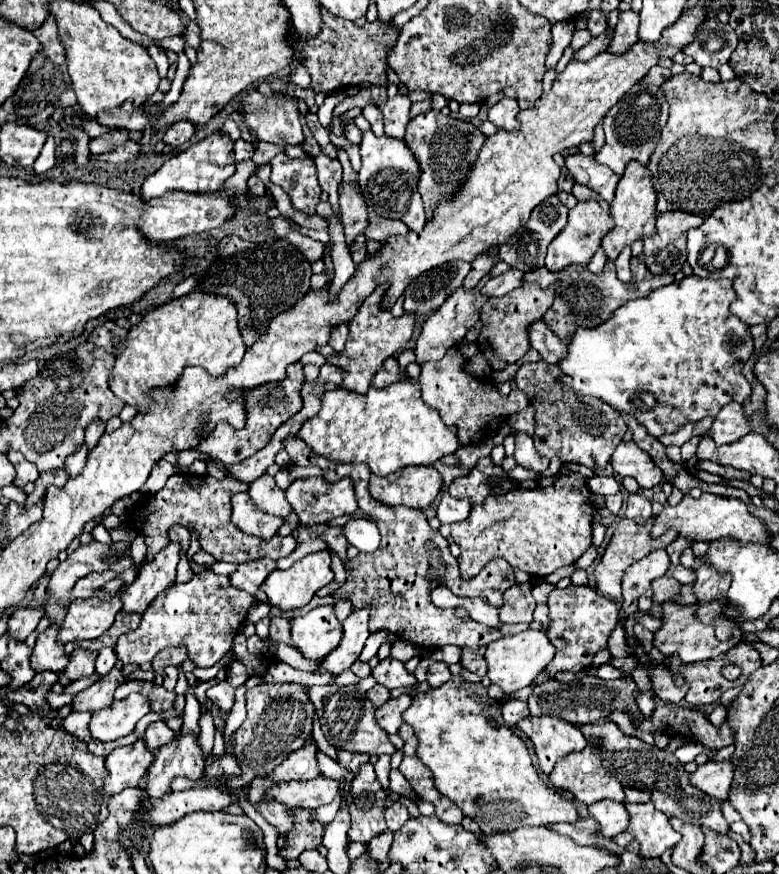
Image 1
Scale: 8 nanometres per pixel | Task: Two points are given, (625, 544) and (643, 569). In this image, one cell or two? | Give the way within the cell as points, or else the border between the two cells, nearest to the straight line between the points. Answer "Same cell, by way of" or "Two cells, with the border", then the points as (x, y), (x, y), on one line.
Two cells, with the border (622, 602), (621, 583), (624, 572), (632, 564), (657, 550)

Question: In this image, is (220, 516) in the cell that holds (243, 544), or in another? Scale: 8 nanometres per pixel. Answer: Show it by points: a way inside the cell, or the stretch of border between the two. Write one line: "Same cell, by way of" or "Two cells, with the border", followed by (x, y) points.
Same cell, by way of (231, 530)

